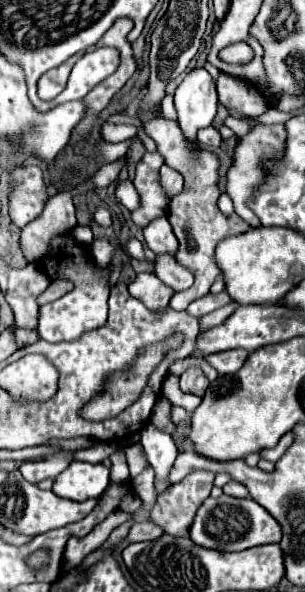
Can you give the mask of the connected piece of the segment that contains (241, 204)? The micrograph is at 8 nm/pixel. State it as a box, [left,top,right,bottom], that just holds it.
[227,124,285,228]

